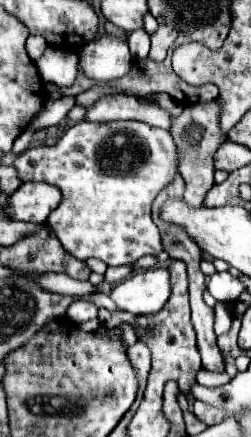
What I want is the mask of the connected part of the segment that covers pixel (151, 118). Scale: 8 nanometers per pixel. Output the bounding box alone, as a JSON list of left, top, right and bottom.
[88,95,172,129]

